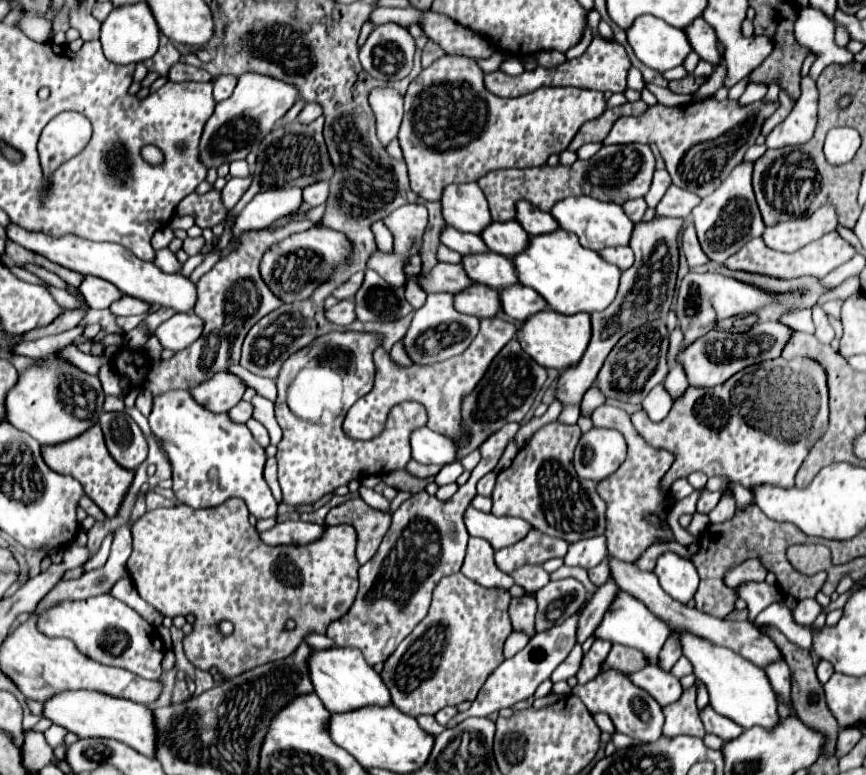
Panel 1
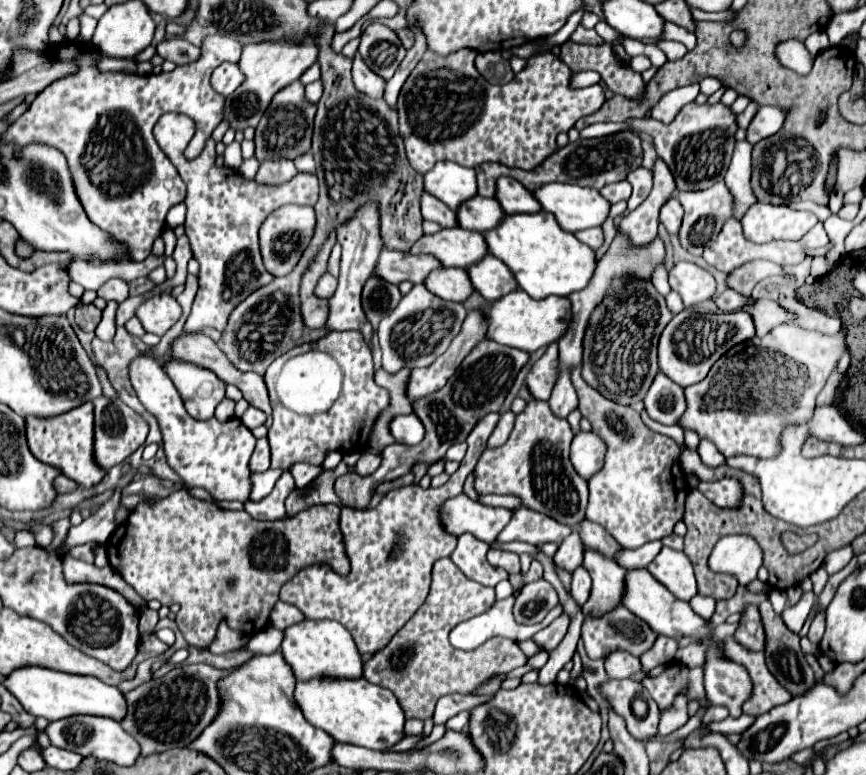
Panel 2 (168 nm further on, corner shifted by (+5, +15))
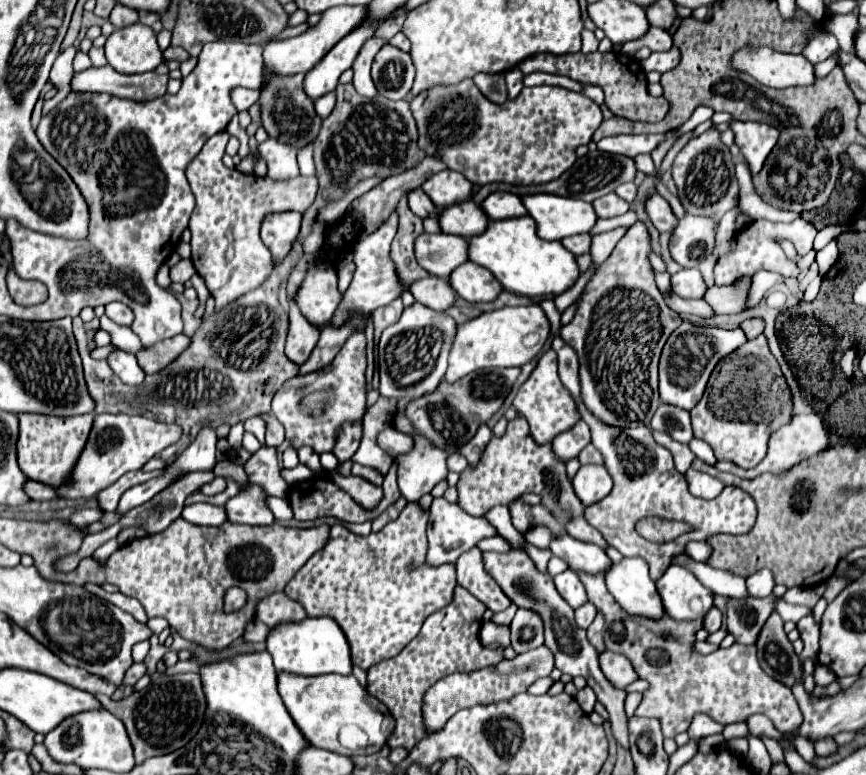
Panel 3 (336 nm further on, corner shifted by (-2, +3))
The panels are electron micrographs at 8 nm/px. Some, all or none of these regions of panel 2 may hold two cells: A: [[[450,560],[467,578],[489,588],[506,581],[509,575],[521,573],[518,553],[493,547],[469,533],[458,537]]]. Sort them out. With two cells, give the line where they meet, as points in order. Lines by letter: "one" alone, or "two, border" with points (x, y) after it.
A: two, border (492, 546), (487, 551), (486, 558), (495, 566), (505, 569), (509, 574)

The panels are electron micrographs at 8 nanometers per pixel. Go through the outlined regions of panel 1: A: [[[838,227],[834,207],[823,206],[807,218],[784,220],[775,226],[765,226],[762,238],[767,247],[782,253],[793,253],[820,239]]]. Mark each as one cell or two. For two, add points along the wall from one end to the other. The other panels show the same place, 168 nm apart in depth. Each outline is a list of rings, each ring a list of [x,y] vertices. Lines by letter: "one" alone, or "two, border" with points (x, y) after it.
A: one

